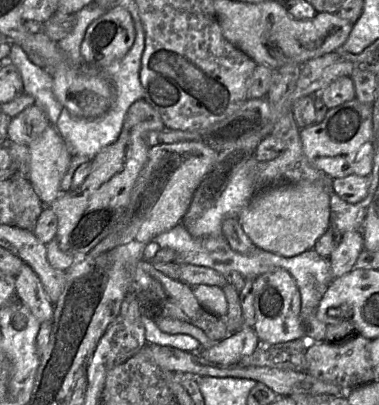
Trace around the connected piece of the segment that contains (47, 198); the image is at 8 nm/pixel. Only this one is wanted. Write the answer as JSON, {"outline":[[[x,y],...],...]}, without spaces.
{"outline":[[[53,124],[27,147],[30,155],[28,179],[42,203],[49,206],[62,192],[61,182],[70,167],[73,156]]]}

